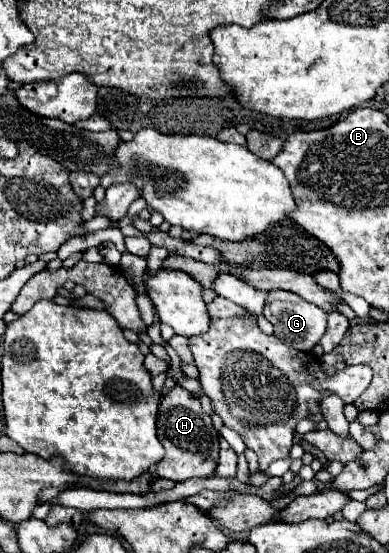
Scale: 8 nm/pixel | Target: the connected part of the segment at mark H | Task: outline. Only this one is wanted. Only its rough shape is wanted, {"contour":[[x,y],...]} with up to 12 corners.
{"contour":[[174,386],[158,412],[156,474],[210,478],[218,432],[200,400]]}

